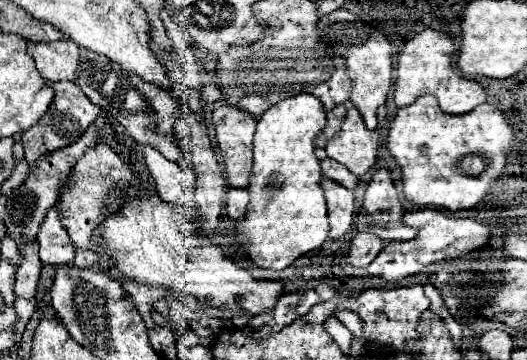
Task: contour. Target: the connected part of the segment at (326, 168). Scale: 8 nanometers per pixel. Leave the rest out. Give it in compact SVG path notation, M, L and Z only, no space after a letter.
M326 157L324 161L320 161L320 167L322 167L322 175L332 179L332 181L338 181L340 185L344 185L346 189L350 191L356 191L360 187L360 179L356 175L352 175L344 165L340 165L338 161L332 161L330 157Z

